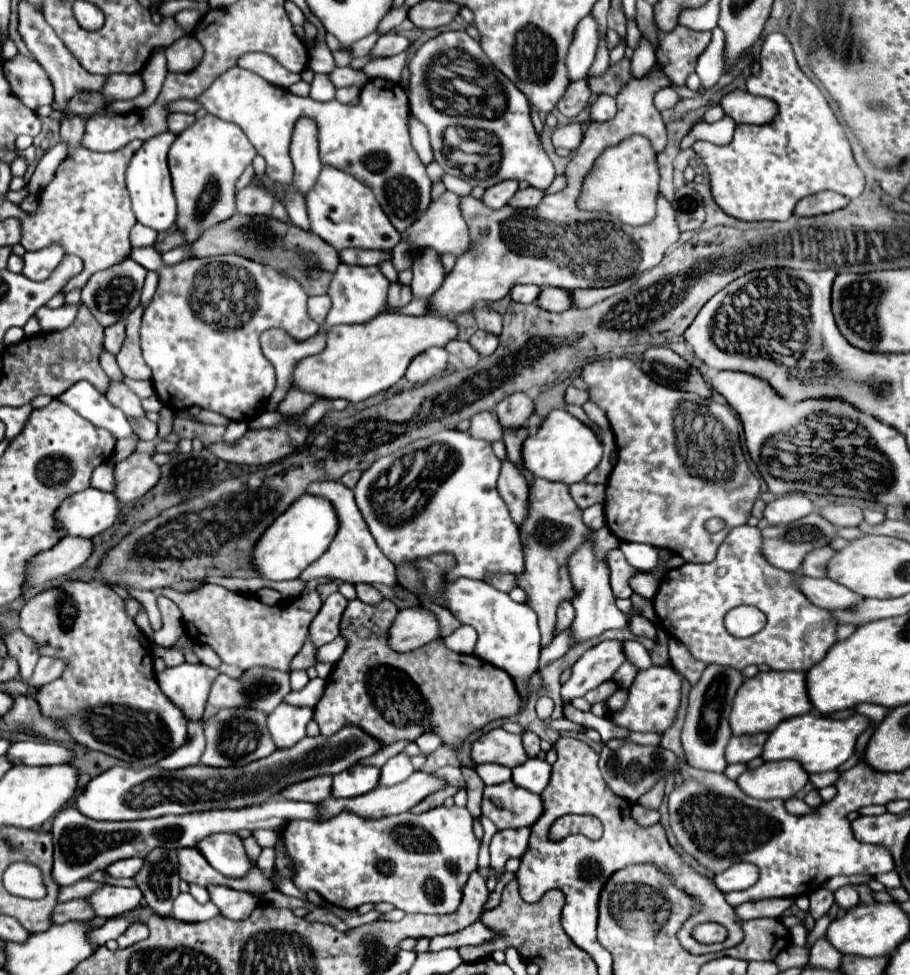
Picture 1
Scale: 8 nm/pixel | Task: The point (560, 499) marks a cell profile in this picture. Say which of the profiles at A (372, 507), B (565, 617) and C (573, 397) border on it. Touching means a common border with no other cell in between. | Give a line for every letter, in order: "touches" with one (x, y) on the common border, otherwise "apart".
A: touches (523, 553)
B: touches (556, 612)
C: apart

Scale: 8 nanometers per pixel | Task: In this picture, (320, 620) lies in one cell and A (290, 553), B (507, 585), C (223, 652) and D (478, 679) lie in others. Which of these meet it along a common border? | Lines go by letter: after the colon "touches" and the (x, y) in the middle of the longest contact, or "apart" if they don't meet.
A: apart
B: apart
C: touches (312, 620)
D: touches (341, 617)

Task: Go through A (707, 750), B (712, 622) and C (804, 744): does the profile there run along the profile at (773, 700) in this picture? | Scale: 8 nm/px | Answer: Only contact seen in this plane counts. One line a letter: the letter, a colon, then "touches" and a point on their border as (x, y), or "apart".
A: touches (731, 707)
B: touches (788, 670)
C: touches (790, 717)

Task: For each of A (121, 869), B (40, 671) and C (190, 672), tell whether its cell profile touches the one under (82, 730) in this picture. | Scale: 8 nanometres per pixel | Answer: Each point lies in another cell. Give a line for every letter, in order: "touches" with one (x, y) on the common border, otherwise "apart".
A: apart
B: touches (61, 669)
C: touches (169, 699)

